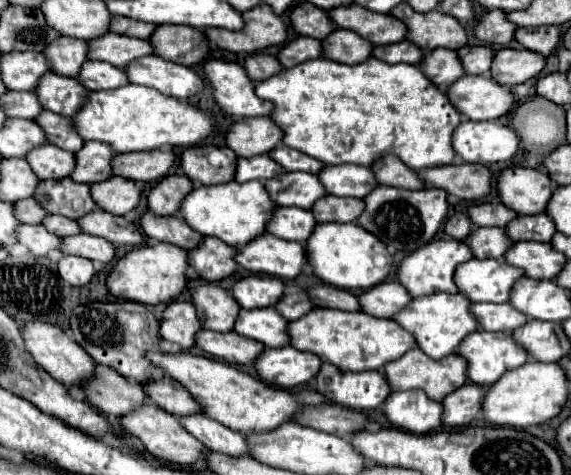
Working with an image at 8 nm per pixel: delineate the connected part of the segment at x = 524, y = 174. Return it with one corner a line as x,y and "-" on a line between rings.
513,166
497,178
497,194
499,200
517,214
539,214
545,212
553,186
543,170

